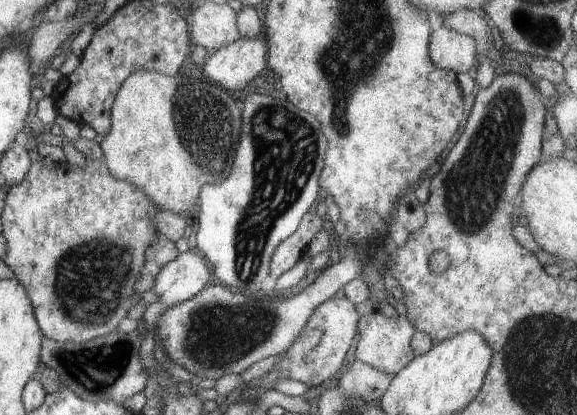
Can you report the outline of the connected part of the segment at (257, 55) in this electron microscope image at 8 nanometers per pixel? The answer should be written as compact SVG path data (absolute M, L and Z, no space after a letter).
M262 32L250 39L238 36L235 41L210 52L198 75L230 93L243 89L266 64L267 43Z

